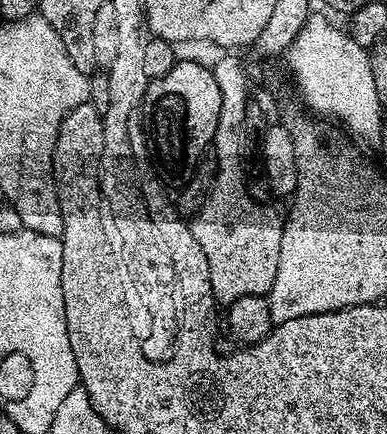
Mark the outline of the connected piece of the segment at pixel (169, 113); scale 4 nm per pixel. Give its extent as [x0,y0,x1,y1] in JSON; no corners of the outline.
[138,61,222,185]

